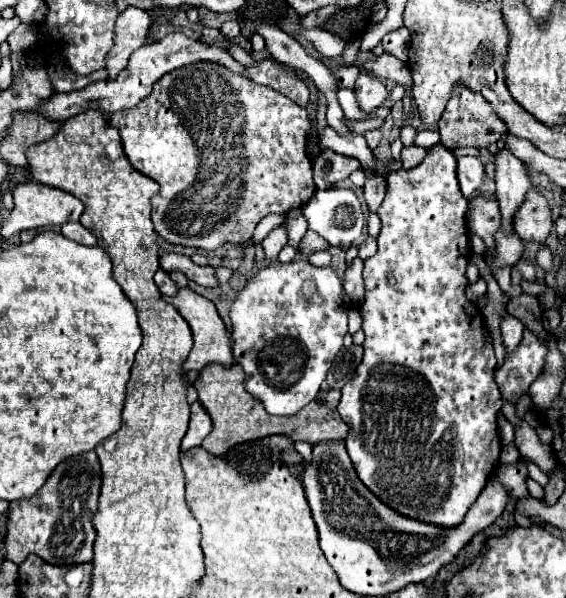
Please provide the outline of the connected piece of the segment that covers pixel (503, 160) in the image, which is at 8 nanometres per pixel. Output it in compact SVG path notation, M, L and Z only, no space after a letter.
M502 147L494 155L496 165L496 201L500 205L504 233L514 233L514 213L526 199L526 193L534 187L528 177L528 167L512 155L508 147Z

